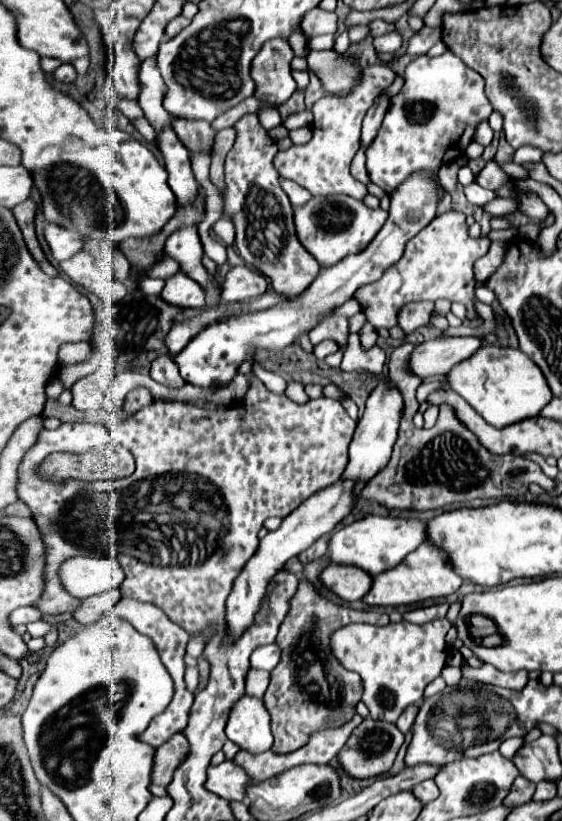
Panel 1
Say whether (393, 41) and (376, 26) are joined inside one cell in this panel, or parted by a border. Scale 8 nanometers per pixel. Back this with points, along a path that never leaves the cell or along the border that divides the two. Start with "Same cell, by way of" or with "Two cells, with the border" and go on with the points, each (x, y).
Two cells, with the border (374, 38), (395, 31)

